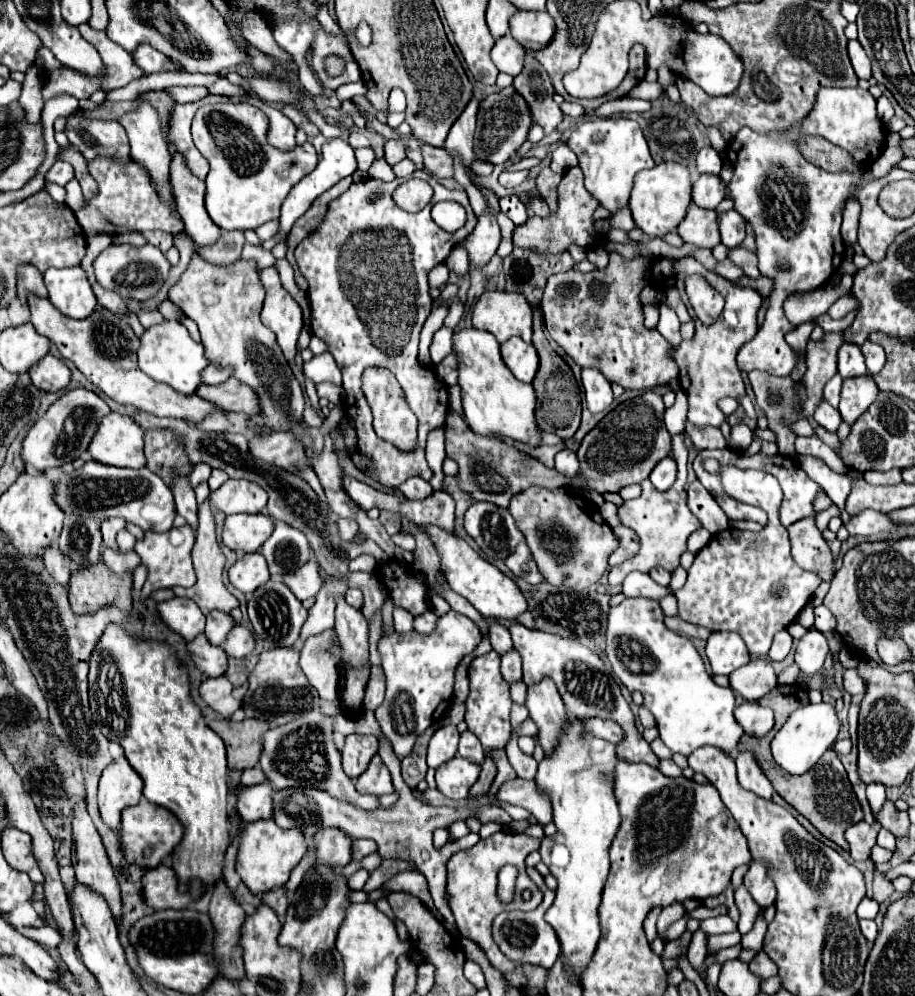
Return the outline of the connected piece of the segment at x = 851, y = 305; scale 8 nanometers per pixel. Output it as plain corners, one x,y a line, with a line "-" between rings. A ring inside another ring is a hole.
843,295
843,297
839,297
831,307
829,307
829,315
833,315
833,319
839,319
839,317
843,317
843,315
847,315
849,311
853,311
855,309
855,299
851,297
851,295

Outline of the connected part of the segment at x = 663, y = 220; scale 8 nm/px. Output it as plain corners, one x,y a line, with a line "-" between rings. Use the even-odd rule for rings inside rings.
663,161
653,169
639,171
635,179
635,187
631,191
629,209
633,213
635,225
643,229
649,237
663,237
681,223
691,203
691,175
689,169
675,161

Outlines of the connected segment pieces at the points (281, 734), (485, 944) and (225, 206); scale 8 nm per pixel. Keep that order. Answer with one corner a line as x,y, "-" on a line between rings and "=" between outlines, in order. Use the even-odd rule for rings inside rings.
315,709
309,715
303,715
291,723
265,731
259,767
263,769
267,783
271,783
275,791
281,791
287,787
317,787
321,791
331,791
333,797
347,799
357,807
377,809
379,807
377,797
357,793
353,781
343,773
341,753
333,745
331,725
333,725
333,719
327,715
321,715
=
499,831
499,833
493,833
487,839
481,839
471,849
455,853
447,861
447,901
449,901
449,907
451,907
453,915
455,915
457,929
459,929
459,933
463,937
467,937
473,943
477,943
483,949
483,953
487,955
489,963
493,963
493,967
497,971
503,971
503,973
513,973
519,965
509,961
509,957
505,957
499,951
499,947
493,943
491,923
501,911
507,911
509,907
521,907
523,911
529,911
529,909
535,909
543,901
543,893
537,889
537,885
533,881
529,881
529,875
525,873
525,857
531,851
537,851
539,845
541,845
539,839
527,837
523,833
-
507,863
511,863
511,865
515,865
519,869
517,883
515,883
515,895
513,895
511,903
503,903
499,899
499,895
497,895
497,873
-
523,889
529,889
533,893
531,901
523,901
521,899
521,891
=
251,97
249,101
261,109
249,103
215,103
199,107
201,101
177,105
171,109
173,115
169,119
167,139
185,157
185,165
195,177
203,181
207,177
205,207
209,211
209,217
223,231
255,229
267,221
279,219
279,209
287,199
287,195
291,193
291,189
317,167
317,151
311,143
295,147
295,125
289,117
285,117
271,105
261,103
261,99
257,97
-
191,119
193,119
193,139
191,139
-
193,141
197,147
193,145
-
199,151
211,163
211,171

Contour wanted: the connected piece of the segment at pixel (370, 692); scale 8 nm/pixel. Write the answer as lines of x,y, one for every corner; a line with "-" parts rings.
371,667
367,691
365,691
365,703
363,707
369,711
375,711
383,699
385,699
386,680
381,667

